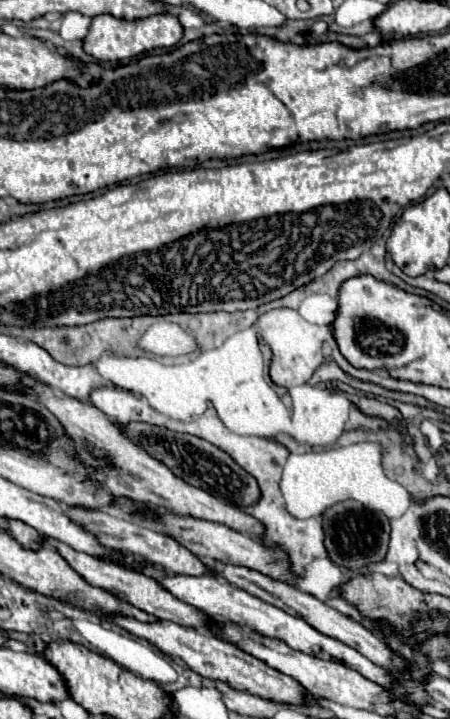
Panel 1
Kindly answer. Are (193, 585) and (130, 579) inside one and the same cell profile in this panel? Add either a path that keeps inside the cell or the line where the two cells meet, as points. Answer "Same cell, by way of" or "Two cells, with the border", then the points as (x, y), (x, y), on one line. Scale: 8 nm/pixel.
Two cells, with the border (139, 571), (148, 576), (148, 578), (153, 578), (156, 582), (161, 583), (178, 600), (205, 612), (207, 617)

